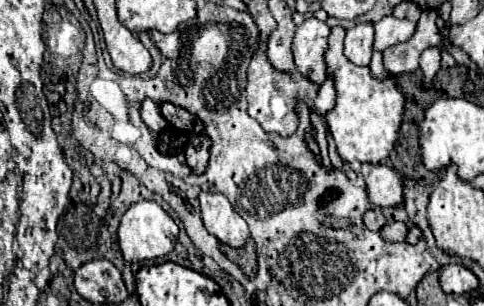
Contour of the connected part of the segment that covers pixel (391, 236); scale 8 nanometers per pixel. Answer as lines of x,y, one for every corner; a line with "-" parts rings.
387,223
383,229
381,229
381,235
385,241
389,243
399,243
399,241
405,241
405,235
407,235
407,225
405,223

